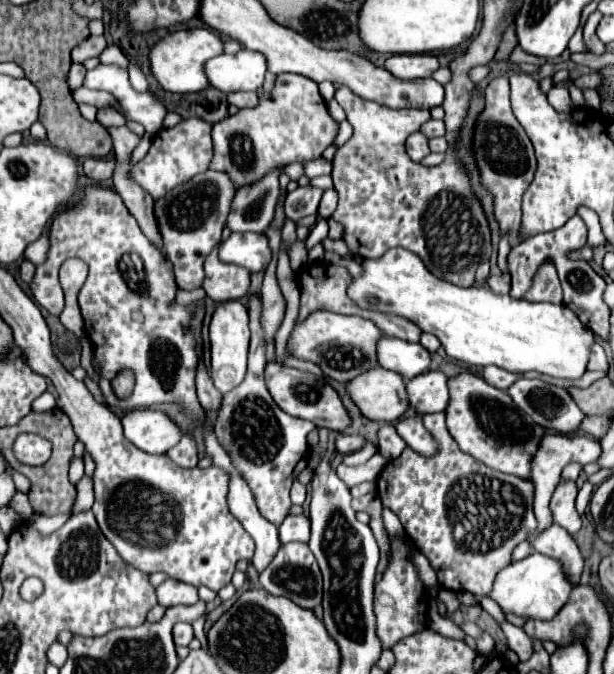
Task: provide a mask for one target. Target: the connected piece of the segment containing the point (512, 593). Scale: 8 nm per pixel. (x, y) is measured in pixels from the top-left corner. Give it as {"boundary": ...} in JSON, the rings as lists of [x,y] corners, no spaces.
{"boundary":[[[533,552],[531,556],[519,562],[511,562],[507,568],[503,568],[497,574],[489,596],[503,608],[503,612],[515,612],[525,618],[551,620],[563,608],[563,604],[567,604],[571,590],[573,582],[565,572],[563,562]]]}

